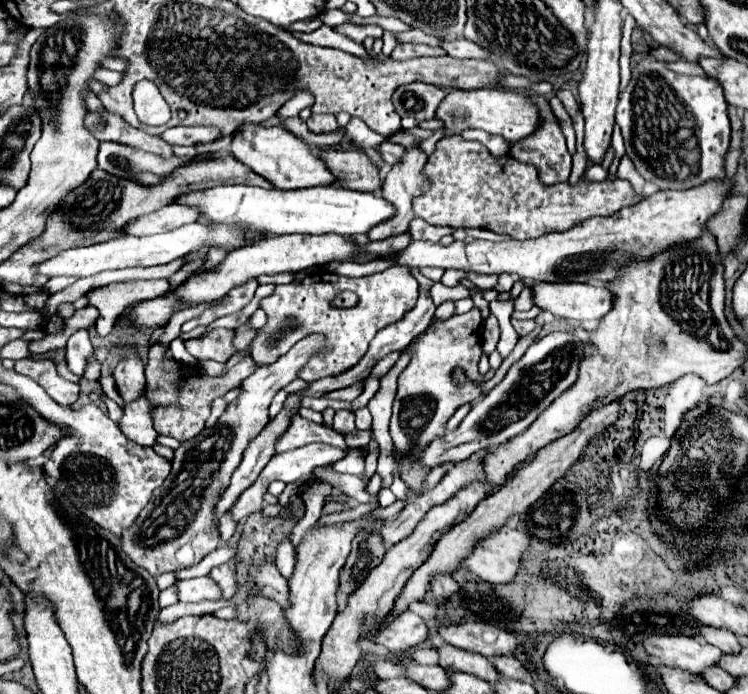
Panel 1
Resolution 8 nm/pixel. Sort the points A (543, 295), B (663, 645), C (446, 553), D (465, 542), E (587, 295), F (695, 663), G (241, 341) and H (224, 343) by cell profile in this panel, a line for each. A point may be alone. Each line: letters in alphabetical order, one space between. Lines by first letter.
A E
B F
C D
G
H

